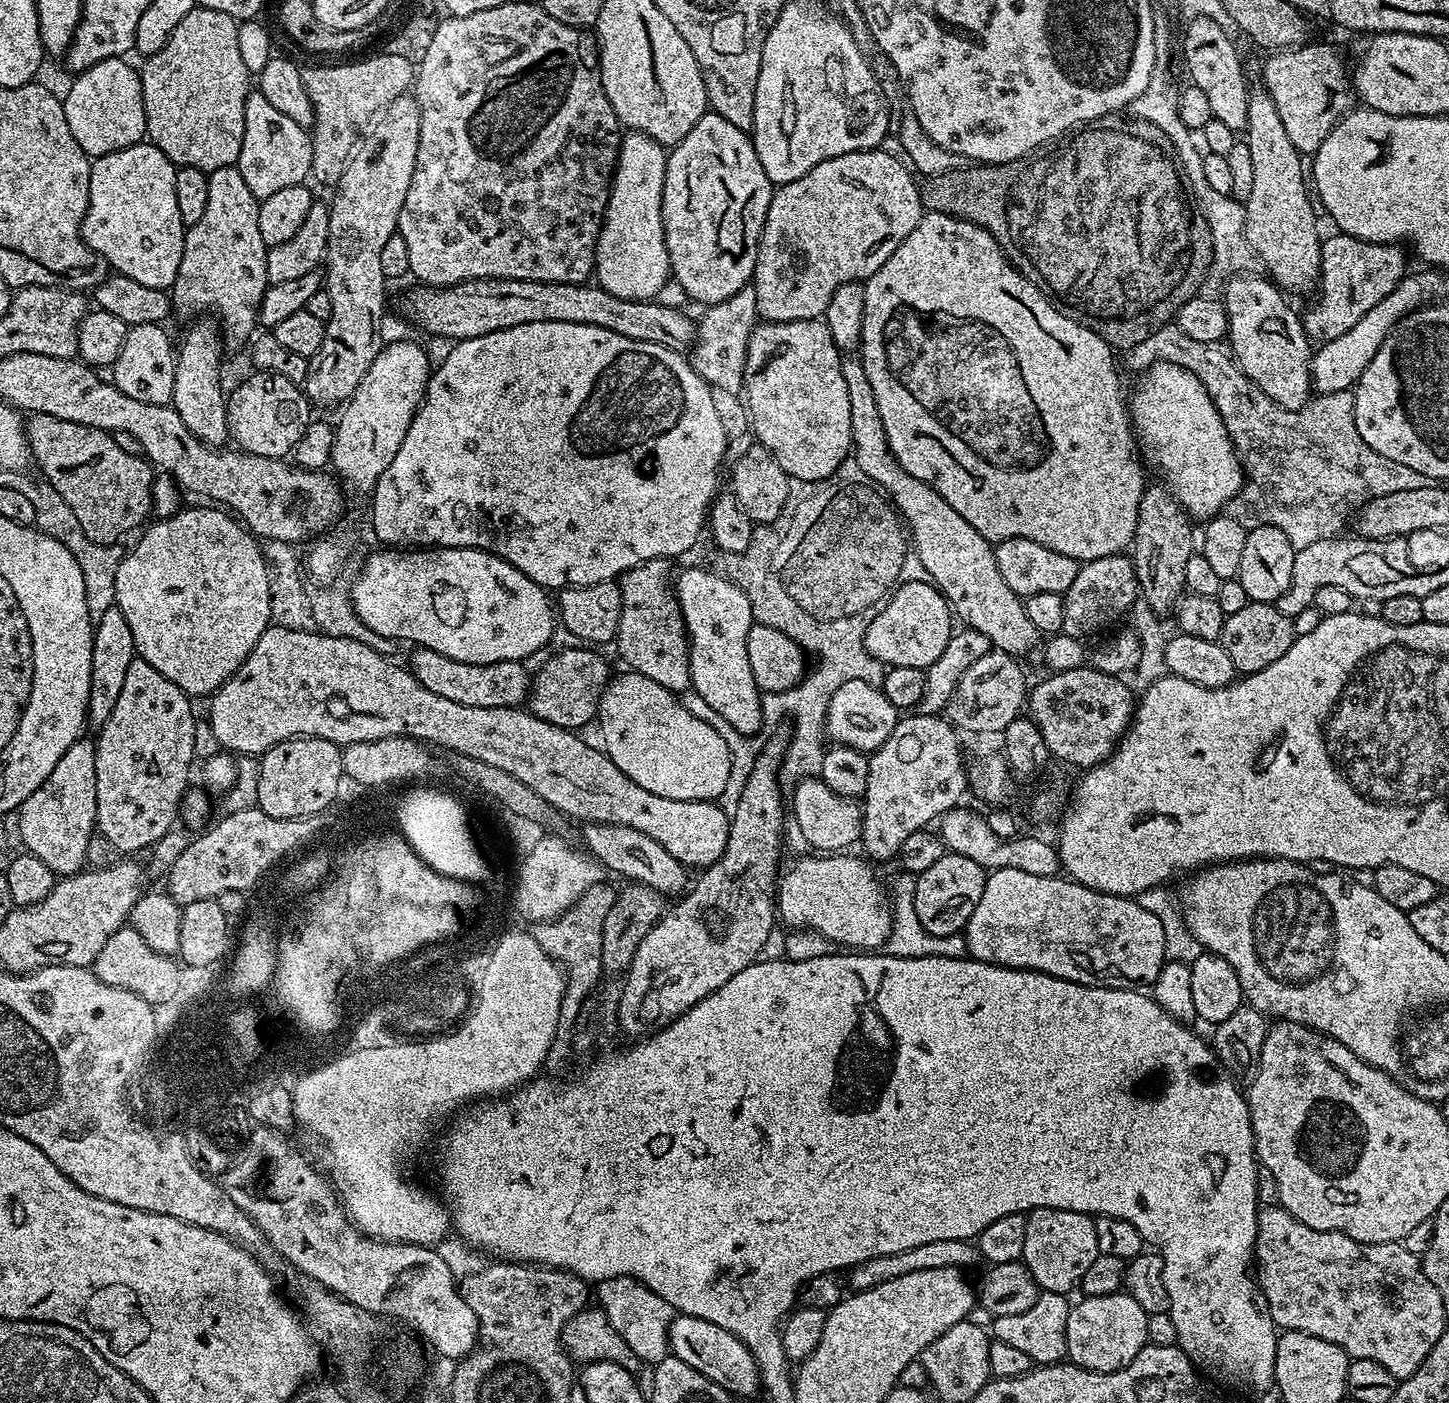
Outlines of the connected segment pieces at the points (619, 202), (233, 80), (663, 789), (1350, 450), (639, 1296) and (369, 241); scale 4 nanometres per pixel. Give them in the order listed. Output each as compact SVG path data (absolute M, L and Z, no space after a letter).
M628 130L621 135L604 224L596 243L594 269L595 283L614 294L614 298L656 300L664 283L670 280L672 267L662 222L662 192L667 165L665 145L641 132Z
M192 8L190 14L178 22L174 34L170 34L170 42L147 57L143 61L144 68L139 69L147 139L155 148L162 150L172 164L181 168L194 166L210 173L219 168L231 168L240 159L250 73L246 62L242 62L242 53L238 51L237 23L230 14L222 14L222 10Z
M624 670L621 676L613 675L600 695L598 725L604 739L603 751L626 778L638 782L642 790L658 794L658 798L719 801L732 776L732 752L728 749L728 740L714 725L695 716L680 700L683 699L677 693L666 690L666 686L658 686L654 678L646 678L641 672Z
M1175 323L1154 330L1154 334L1150 334L1150 338L1145 338L1143 342L1138 342L1138 346L1127 349L1126 356L1128 356L1129 366L1132 368L1140 368L1140 370L1147 370L1151 364L1157 364L1159 360L1177 364L1186 370L1190 370L1190 374L1194 374L1198 378L1198 382L1202 382L1202 386L1206 386L1206 390L1210 394L1210 398L1214 402L1214 406L1218 410L1222 422L1226 426L1228 436L1232 439L1232 448L1241 460L1241 467L1244 469L1245 479L1247 480L1239 494L1228 504L1226 512L1227 515L1232 516L1236 521L1242 523L1242 526L1247 530L1256 529L1258 526L1275 526L1278 530L1286 534L1286 538L1290 539L1291 544L1294 545L1296 549L1305 548L1313 542L1339 537L1343 533L1341 532L1344 526L1343 515L1349 508L1352 508L1352 510L1357 509L1365 502L1373 500L1375 497L1385 497L1386 494L1394 494L1403 490L1420 489L1420 475L1422 474L1419 473L1418 470L1413 470L1410 466L1405 466L1400 462L1393 462L1390 458L1383 458L1382 455L1378 455L1376 451L1371 450L1366 442L1362 442L1362 434L1358 434L1358 426L1354 422L1355 391L1335 392L1329 396L1320 394L1298 410L1286 410L1282 406L1278 406L1278 402L1274 402L1274 398L1270 398L1240 369L1239 364L1236 363L1231 351L1229 351L1227 347L1221 346L1220 344L1211 344L1210 342L1194 342L1194 338L1188 338L1186 334L1182 334L1182 330L1177 328Z
M610 1278L609 1280L599 1281L594 1288L594 1296L598 1301L598 1307L606 1314L611 1326L618 1330L618 1334L626 1340L630 1350L634 1350L634 1354L643 1362L659 1362L669 1355L668 1347L668 1331L672 1325L672 1317L674 1309L670 1306L670 1302L666 1302L662 1298L658 1298L658 1294L654 1294L654 1290L650 1290L642 1282L638 1282L634 1278Z
M405 94L390 102L371 128L372 133L365 140L363 137L362 143L353 151L335 189L336 197L328 204L330 234L326 257L326 269L328 268L326 291L330 294L330 318L324 326L322 346L309 359L308 376L302 385L304 395L313 405L340 406L347 402L354 394L354 390L358 390L358 382L366 378L370 362L374 362L382 347L380 320L386 315L384 308L386 278L382 274L382 249L391 236L397 235L398 214L402 210L402 202L406 202L406 194L410 190L410 178L414 178L414 162L418 158L420 133L420 111L416 105L415 95Z

